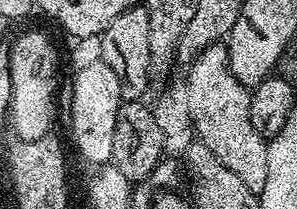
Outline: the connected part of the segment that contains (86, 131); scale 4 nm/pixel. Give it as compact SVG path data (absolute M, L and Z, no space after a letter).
M102 60L92 62L75 71L70 104L70 130L81 156L93 166L111 161L115 114L122 101L119 79L116 72Z

